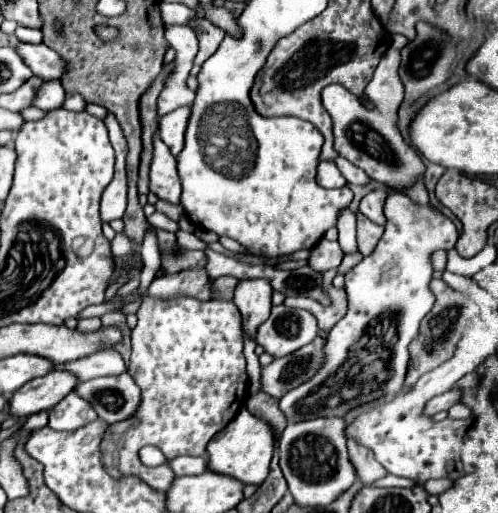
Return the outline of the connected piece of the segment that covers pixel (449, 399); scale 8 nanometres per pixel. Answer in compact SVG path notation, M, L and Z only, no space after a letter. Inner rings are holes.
M451 389L451 391L443 393L443 395L433 397L433 399L429 401L429 405L425 407L425 413L427 413L427 415L435 415L437 411L449 409L449 407L453 407L453 405L459 403L459 401L461 401L461 391L459 391L459 389Z

